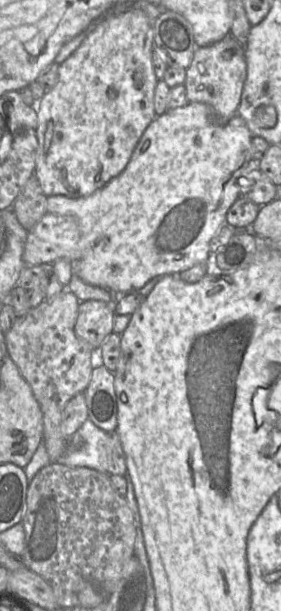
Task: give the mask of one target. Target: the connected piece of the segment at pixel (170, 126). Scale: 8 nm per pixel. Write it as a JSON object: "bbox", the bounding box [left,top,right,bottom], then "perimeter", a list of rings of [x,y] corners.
{"bbox":[47,102,258,294],"perimeter":[[[189,102],[156,116],[141,136],[125,169],[102,188],[76,199],[48,196],[47,212],[74,216],[78,220],[82,255],[74,272],[88,284],[128,294],[156,276],[177,275],[197,264],[214,265],[210,241],[225,224],[229,208],[240,197],[237,179],[243,171],[246,173],[258,165],[250,160],[252,137],[239,115],[219,123],[209,105]]]}

